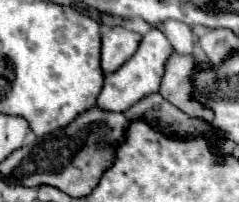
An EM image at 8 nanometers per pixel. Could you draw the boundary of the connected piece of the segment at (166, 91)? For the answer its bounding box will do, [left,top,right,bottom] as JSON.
[160,53,214,121]

